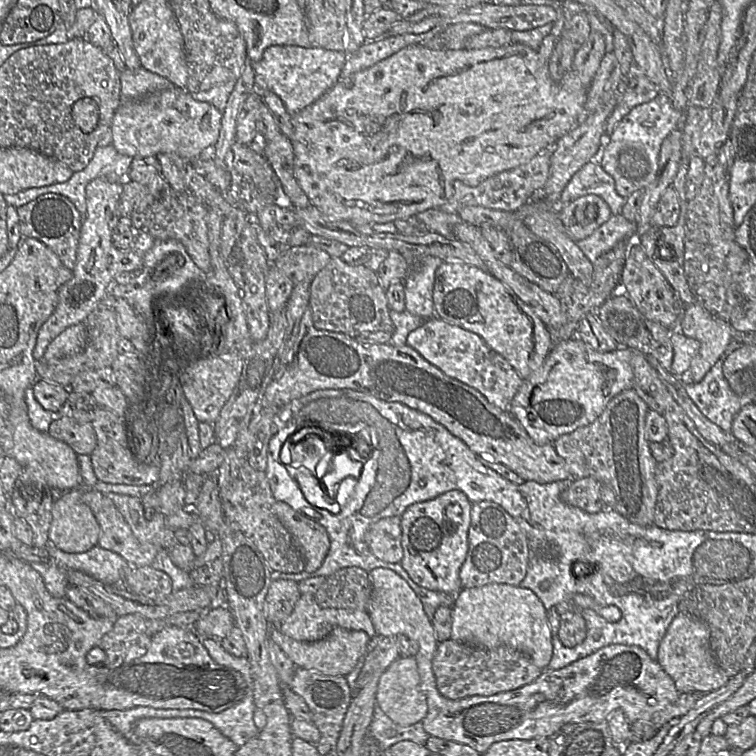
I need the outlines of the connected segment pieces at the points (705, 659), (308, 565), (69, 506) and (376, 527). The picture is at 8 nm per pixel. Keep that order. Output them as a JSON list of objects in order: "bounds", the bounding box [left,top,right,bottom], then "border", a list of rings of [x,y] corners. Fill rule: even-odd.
[{"bounds":[657,613,730,694],"border":[[[679,613],[669,625],[660,642],[657,662],[673,679],[681,694],[691,692],[708,693],[724,686],[730,677],[719,666],[710,647],[708,625],[694,616]]]},{"bounds":[272,502,330,572],"border":[[[275,502],[272,512],[291,534],[293,542],[305,559],[305,572],[315,572],[323,564],[330,539],[326,529],[300,511],[283,502]]]},{"bounds":[49,492,101,553],"border":[[[82,492],[61,493],[53,503],[49,544],[66,553],[82,553],[98,544],[101,528],[92,510],[82,501]]]},{"bounds":[366,516,403,563],"border":[[[400,516],[387,517],[373,523],[366,532],[370,551],[380,560],[400,563],[403,558]]]}]

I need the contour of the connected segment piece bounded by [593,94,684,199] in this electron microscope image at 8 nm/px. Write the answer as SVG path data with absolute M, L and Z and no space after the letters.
M658 94L653 100L633 108L617 123L611 135L605 139L599 157L595 157L593 160L599 162L603 169L613 177L617 193L627 199L634 192L646 188L655 180L662 143L677 126L681 126L683 131L683 125L684 114L673 107L671 97Z

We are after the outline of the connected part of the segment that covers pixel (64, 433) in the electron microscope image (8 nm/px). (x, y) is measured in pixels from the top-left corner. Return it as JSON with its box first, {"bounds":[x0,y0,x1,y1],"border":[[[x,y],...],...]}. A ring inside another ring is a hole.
{"bounds":[46,416,97,455],"border":[[[56,416],[46,431],[53,438],[68,444],[78,455],[90,455],[97,446],[92,424]]]}

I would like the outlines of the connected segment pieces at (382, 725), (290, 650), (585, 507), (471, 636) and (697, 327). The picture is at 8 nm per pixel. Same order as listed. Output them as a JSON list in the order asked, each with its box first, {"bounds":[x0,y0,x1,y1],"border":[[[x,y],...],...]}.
[{"bounds":[368,705,430,751],"border":[[[377,705],[368,729],[368,736],[376,740],[377,747],[381,751],[401,741],[424,745],[430,737],[422,721],[410,726],[400,726],[388,718]]]},{"bounds":[270,625,370,677],"border":[[[273,625],[270,639],[279,646],[297,668],[314,670],[328,676],[346,677],[370,647],[370,637],[367,633],[363,631],[349,631],[342,628],[334,629],[321,640],[301,642],[282,634],[278,627]]]},{"bounds":[562,476,605,513],"border":[[[587,476],[573,479],[562,493],[562,499],[568,505],[589,513],[598,513],[605,510],[601,496],[604,484],[597,478]]]},{"bounds":[451,584,553,670],"border":[[[488,584],[462,589],[451,608],[451,637],[457,642],[486,649],[507,646],[525,653],[545,670],[553,655],[552,633],[548,610],[530,589],[509,584]]]},{"bounds":[675,302,735,384],"border":[[[699,302],[682,306],[675,329],[700,342],[700,349],[692,360],[690,368],[679,377],[684,384],[701,382],[709,370],[725,355],[735,335],[735,330],[729,323],[713,315]]]}]

